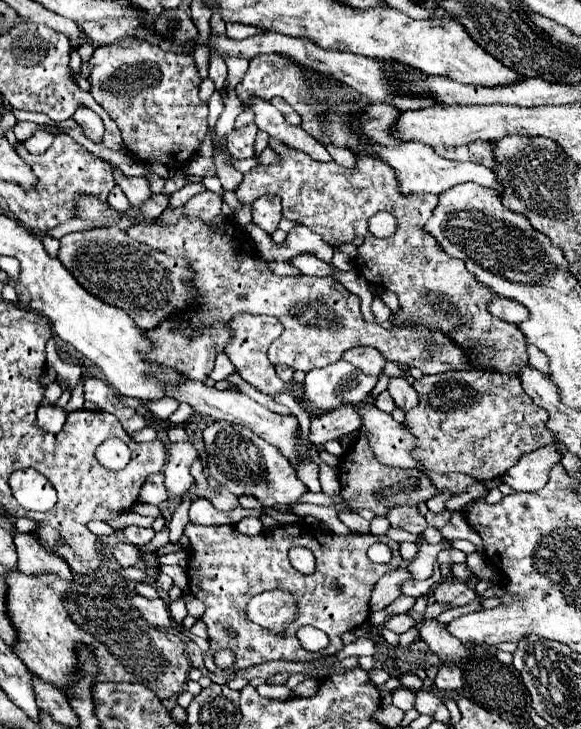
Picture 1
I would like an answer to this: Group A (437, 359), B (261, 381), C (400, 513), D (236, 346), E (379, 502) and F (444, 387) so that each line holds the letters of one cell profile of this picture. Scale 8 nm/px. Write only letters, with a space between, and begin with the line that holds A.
A
B D
C
E
F

